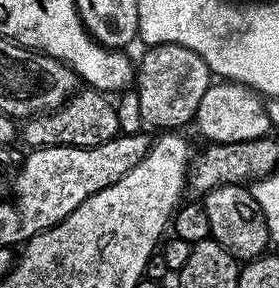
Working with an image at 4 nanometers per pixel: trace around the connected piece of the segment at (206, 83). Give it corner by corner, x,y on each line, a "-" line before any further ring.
153,45
146,52
147,54
140,61
137,61
137,72
133,82
133,91
137,95
137,103
141,103
141,119
143,120
144,126
148,130
155,129
154,131
179,131
184,128
182,125
190,126
194,122
195,116
197,115
197,107
200,105
205,91
213,84
211,68
207,66
205,59
201,59
199,53
194,53
189,47
181,47
180,45

